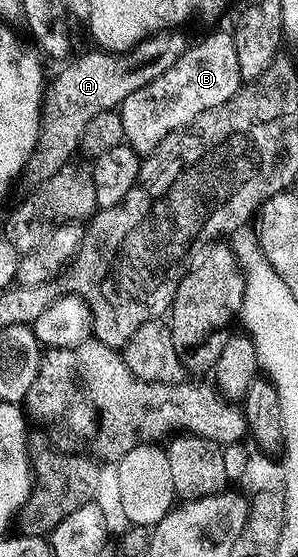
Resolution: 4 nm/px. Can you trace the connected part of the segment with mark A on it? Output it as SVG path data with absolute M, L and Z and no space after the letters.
M166 31L151 35L148 40L141 41L126 53L85 53L78 61L70 60L48 82L41 99L41 130L37 136L37 146L25 165L23 181L29 187L42 185L55 171L70 164L81 147L81 136L91 119L99 111L116 110L131 95L131 91L139 91L139 87L147 87L151 79L159 79L167 67L178 61L184 52L182 43L176 32Z

